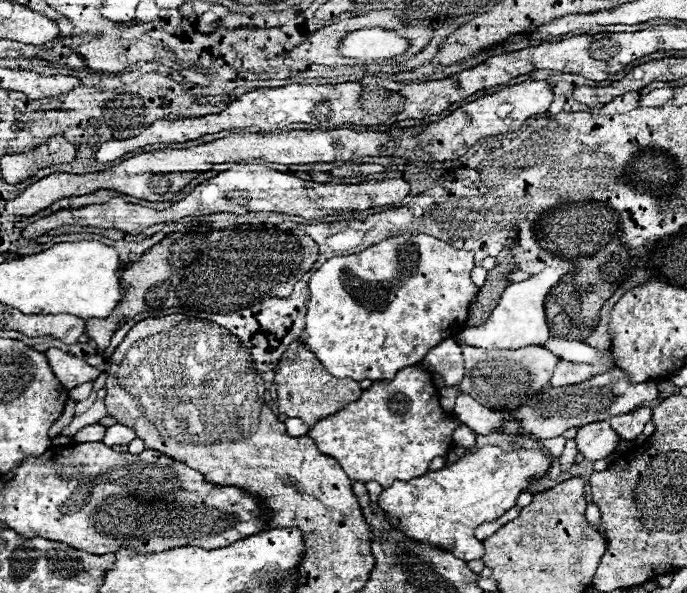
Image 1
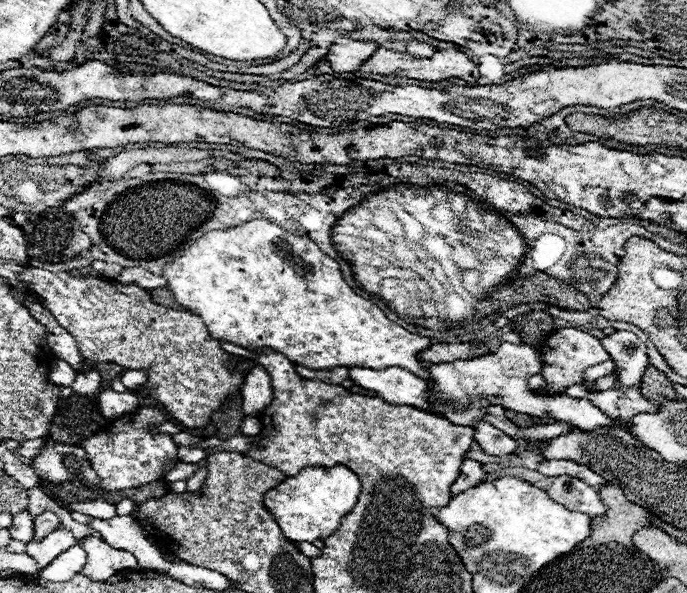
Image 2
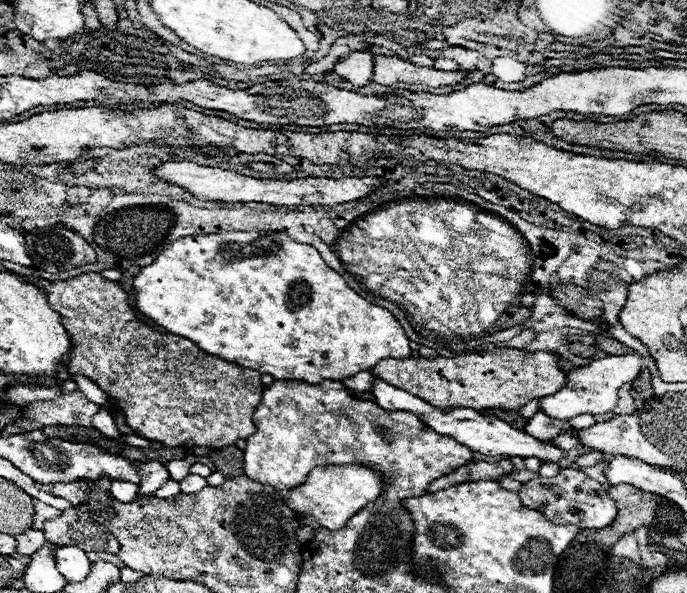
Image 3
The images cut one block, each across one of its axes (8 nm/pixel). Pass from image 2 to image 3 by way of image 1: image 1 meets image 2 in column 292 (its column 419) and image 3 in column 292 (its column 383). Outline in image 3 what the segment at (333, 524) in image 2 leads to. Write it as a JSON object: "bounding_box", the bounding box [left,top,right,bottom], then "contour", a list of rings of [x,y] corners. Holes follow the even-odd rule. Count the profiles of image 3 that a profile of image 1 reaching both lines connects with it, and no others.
{"bounding_box":[286,466,384,528],"contour":[[[316,466],[308,474],[306,482],[288,494],[286,504],[298,514],[316,516],[316,520],[326,528],[330,526],[342,528],[346,526],[350,516],[354,516],[370,502],[378,500],[382,486],[384,486],[384,476],[364,466]]]}

